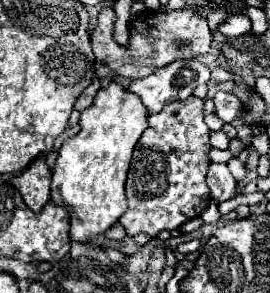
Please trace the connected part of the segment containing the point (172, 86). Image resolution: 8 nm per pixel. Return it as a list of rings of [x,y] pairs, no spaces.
[[[177,59],[143,79],[133,79],[131,91],[143,99],[149,113],[159,113],[167,103],[191,97],[197,85],[209,83],[209,77],[209,67],[199,59]]]

